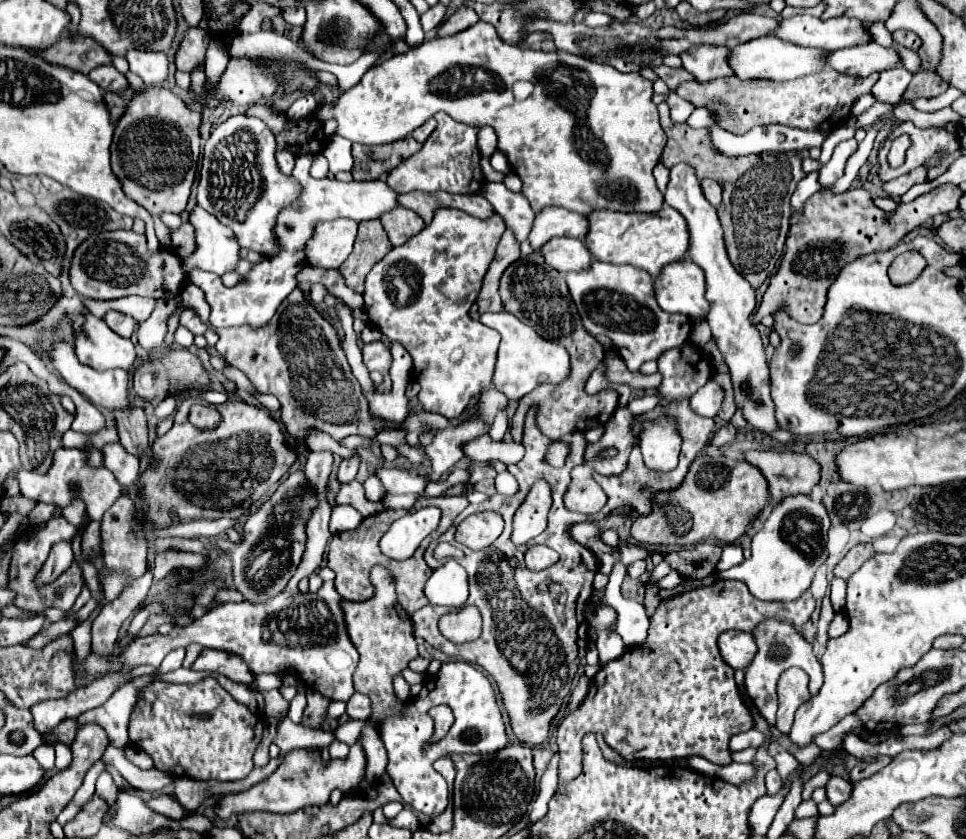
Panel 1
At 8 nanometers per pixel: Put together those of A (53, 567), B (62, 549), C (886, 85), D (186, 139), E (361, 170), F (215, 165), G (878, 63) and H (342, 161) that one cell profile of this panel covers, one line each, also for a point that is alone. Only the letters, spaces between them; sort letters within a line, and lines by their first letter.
A B
C
D
E
F
G
H

